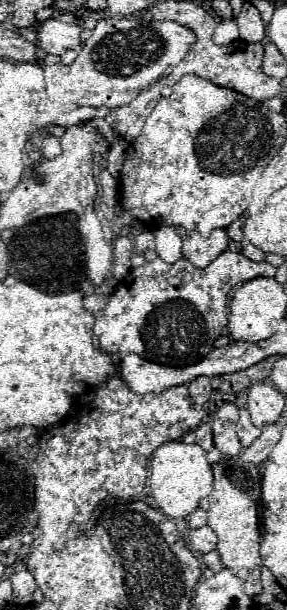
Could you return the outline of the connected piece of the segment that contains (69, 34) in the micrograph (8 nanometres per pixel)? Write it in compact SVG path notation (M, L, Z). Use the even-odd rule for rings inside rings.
M47 18L39 26L39 46L47 54L61 56L83 42L83 26L77 22L63 22L61 18Z

